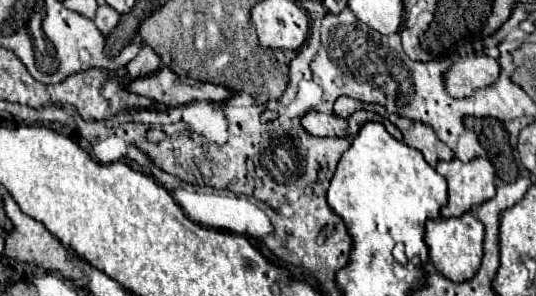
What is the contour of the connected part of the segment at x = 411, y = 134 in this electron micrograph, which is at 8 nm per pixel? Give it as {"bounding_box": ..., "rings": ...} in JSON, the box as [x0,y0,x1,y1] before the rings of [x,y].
{"bounding_box":[387,115,455,167],"rings":[[[387,115],[387,119],[403,133],[405,143],[409,143],[409,147],[417,147],[425,155],[425,161],[433,163],[433,167],[437,165],[437,161],[451,161],[455,157],[453,151],[445,143],[441,143],[427,125],[399,115]]]}

